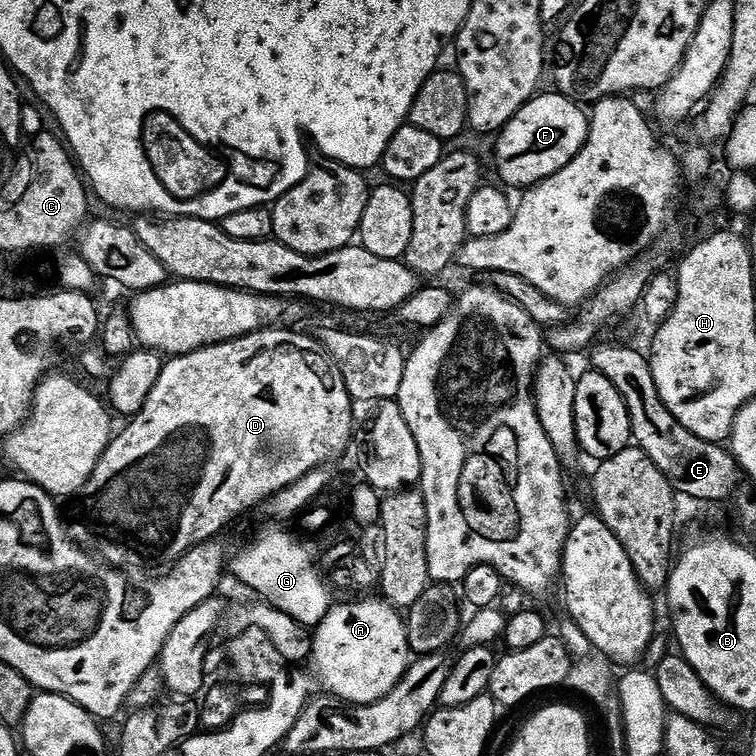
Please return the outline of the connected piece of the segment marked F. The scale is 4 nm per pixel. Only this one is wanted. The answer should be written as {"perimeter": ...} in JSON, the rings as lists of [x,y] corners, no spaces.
{"perimeter":[[[542,92],[534,96],[497,135],[494,160],[501,180],[512,188],[527,190],[536,187],[548,177],[556,176],[580,153],[582,146],[588,140],[589,119],[589,115],[581,105],[559,92],[553,94]]]}

